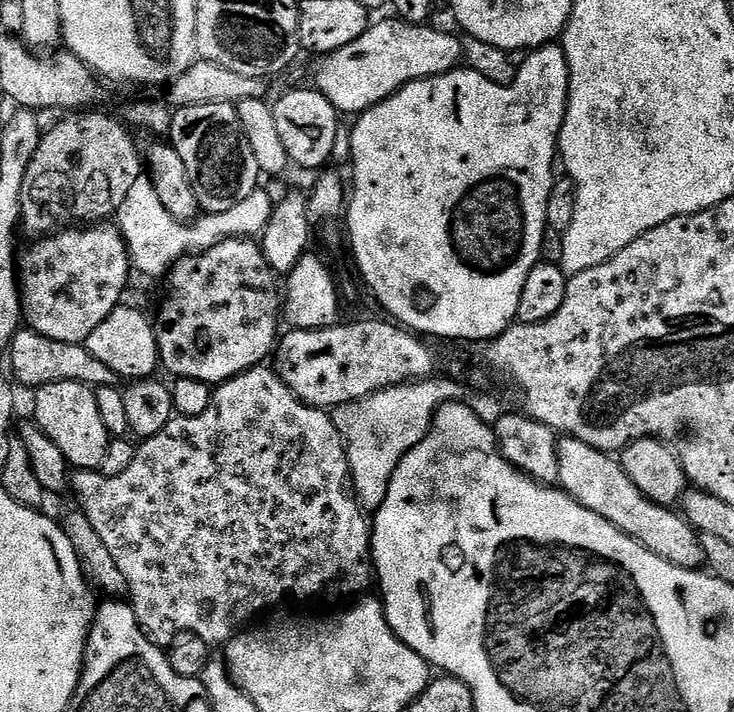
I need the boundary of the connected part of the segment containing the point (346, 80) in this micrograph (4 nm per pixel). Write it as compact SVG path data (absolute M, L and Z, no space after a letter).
M399 18L391 19L384 20L381 24L373 23L368 31L363 32L350 46L327 57L328 62L314 84L318 91L336 107L337 112L341 114L366 112L376 104L389 100L400 88L404 88L410 82L429 80L432 76L442 76L461 67L465 59L461 37L448 36L452 34L436 26L417 26L405 24Z

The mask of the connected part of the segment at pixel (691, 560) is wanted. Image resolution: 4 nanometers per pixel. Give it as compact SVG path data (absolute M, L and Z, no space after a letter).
M564 438L560 445L559 487L575 498L586 510L594 510L606 522L634 538L641 546L658 554L666 562L679 568L699 569L704 564L704 548L697 532L683 515L676 510L649 500L644 492L630 482L615 455L600 452L594 446L586 446L580 440Z

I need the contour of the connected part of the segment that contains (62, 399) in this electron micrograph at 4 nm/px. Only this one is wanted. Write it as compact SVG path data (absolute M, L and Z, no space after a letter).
M58 382L39 389L35 396L34 423L58 450L62 450L62 454L66 454L69 465L76 470L103 469L108 459L110 437L106 426L102 426L102 414L98 414L95 391L87 384Z

